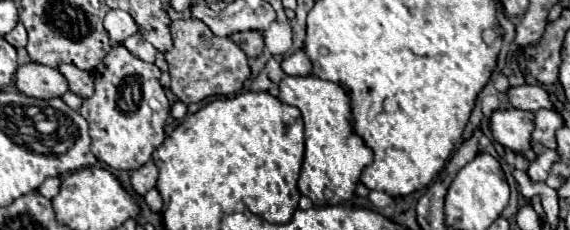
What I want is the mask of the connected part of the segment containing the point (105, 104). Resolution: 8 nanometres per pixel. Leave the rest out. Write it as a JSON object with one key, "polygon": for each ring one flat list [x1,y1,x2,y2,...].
{"polygon":[[115,45,101,65,95,67,95,93,83,101,79,113,89,123,93,155,111,169,135,171,145,165,163,143,169,101,159,85,159,75,161,71,157,65,133,57,121,45]]}

